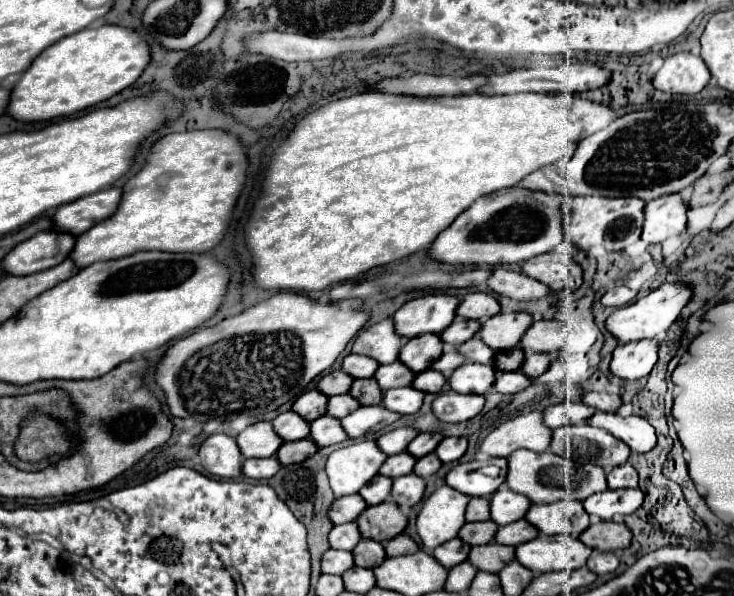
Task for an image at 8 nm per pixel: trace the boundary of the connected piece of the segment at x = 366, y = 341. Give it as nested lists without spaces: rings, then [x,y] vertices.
[[[383,319],[375,325],[369,325],[357,335],[353,343],[353,353],[369,355],[385,365],[399,359],[399,351],[403,343],[405,339],[395,333],[393,319]]]

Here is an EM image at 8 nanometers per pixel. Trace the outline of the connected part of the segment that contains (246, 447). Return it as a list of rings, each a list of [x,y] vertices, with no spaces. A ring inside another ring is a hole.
[[[257,421],[237,435],[241,453],[251,457],[273,457],[285,441],[275,433],[271,421]]]

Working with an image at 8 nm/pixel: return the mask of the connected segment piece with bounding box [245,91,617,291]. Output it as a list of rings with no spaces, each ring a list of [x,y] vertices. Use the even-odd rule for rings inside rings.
[[[367,91],[361,95],[353,95],[349,99],[333,101],[309,115],[305,115],[297,127],[291,131],[287,141],[275,151],[273,161],[269,165],[269,171],[265,175],[263,183],[263,195],[255,203],[255,209],[247,221],[245,237],[247,247],[253,253],[255,267],[253,277],[257,285],[263,289],[297,289],[297,291],[323,291],[333,283],[339,281],[351,281],[357,275],[367,273],[373,267],[387,265],[391,261],[403,259],[415,251],[427,249],[435,237],[447,229],[459,213],[469,209],[475,199],[481,195],[509,189],[517,185],[521,179],[525,179],[529,173],[551,165],[553,161],[561,161],[565,157],[573,155],[573,149],[583,137],[589,137],[597,131],[601,131],[605,125],[609,125],[615,119],[615,111],[591,103],[581,97],[573,97],[571,93],[559,93],[559,95],[545,95],[545,93],[513,93],[513,95],[481,95],[481,93],[467,93],[467,95],[443,95],[443,97],[415,97],[415,95],[401,95],[401,93],[379,93],[379,91]]]

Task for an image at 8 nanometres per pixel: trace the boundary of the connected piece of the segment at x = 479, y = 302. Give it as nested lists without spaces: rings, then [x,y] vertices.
[[[489,293],[465,295],[457,309],[457,315],[465,317],[465,319],[475,319],[475,321],[487,321],[489,317],[493,317],[497,313],[501,313],[501,305]]]

